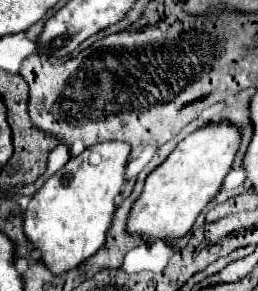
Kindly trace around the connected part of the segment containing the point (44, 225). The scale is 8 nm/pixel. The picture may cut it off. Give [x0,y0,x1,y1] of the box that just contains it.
[23,141,131,273]

